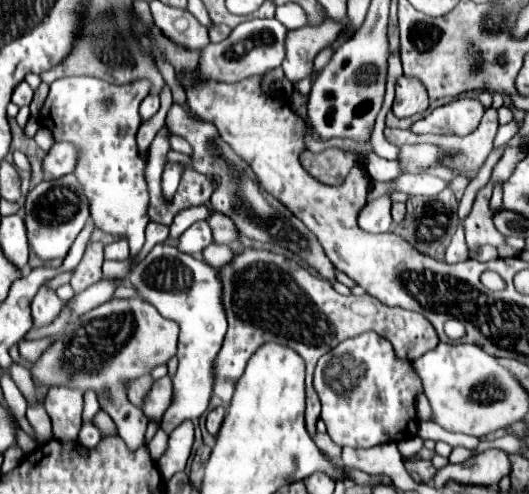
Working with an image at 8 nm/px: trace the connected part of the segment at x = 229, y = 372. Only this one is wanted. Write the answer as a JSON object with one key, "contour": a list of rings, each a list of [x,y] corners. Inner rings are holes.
{"contour":[[[243,248],[235,252],[229,264],[219,268],[219,280],[223,288],[221,304],[227,314],[229,330],[223,348],[215,358],[215,378],[227,378],[237,382],[251,354],[265,342],[293,348],[295,352],[299,352],[307,366],[305,424],[311,436],[315,436],[317,432],[315,424],[321,413],[319,396],[313,388],[313,370],[317,360],[325,352],[335,348],[341,340],[373,330],[385,340],[389,340],[397,358],[403,360],[417,360],[439,344],[435,328],[419,312],[383,306],[377,298],[369,294],[341,296],[333,290],[331,282],[311,274],[307,268],[299,266],[295,260],[285,258],[283,254],[259,248]]]}

